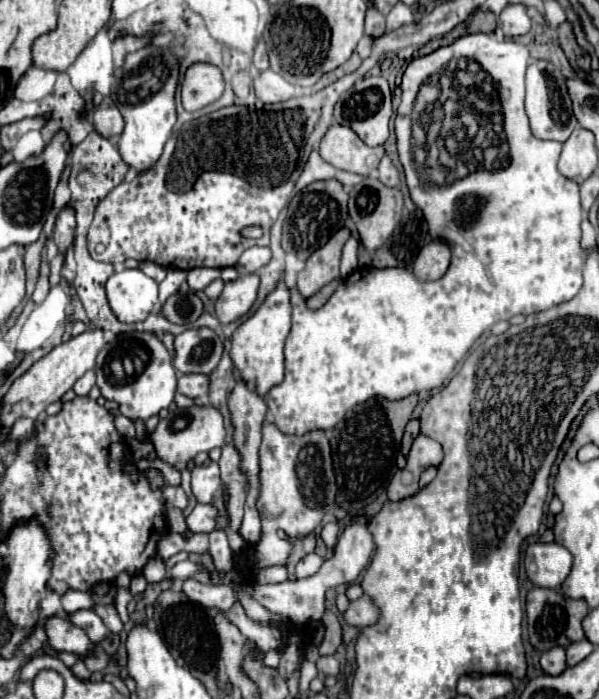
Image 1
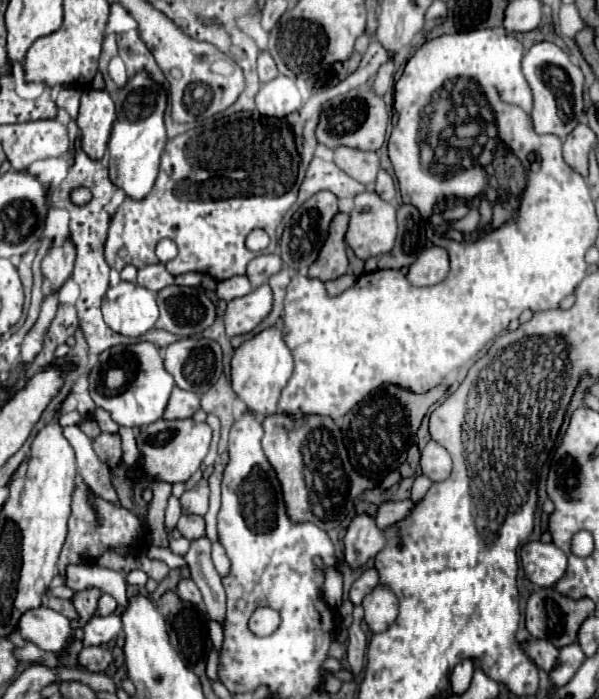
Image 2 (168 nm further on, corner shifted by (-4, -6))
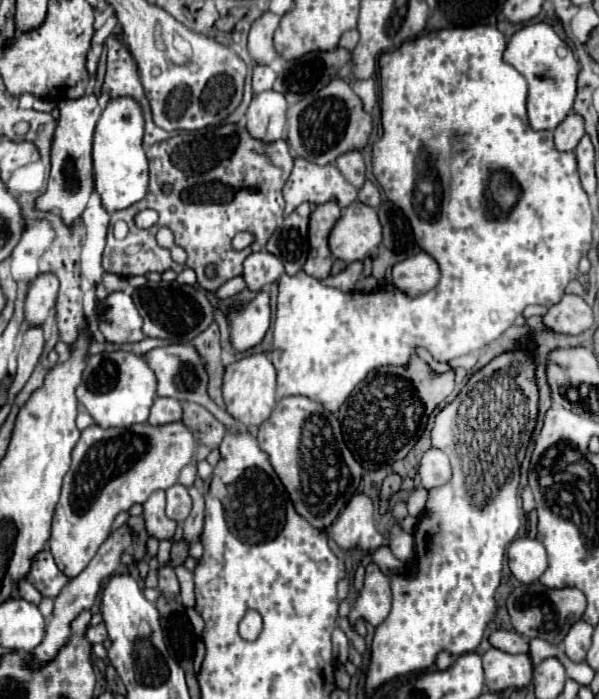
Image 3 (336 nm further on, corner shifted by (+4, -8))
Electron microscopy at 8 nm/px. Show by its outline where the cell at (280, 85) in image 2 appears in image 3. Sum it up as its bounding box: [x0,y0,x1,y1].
[247,89,287,143]

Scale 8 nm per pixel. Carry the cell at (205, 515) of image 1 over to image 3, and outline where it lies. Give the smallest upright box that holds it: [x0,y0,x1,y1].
[143,491,177,539]

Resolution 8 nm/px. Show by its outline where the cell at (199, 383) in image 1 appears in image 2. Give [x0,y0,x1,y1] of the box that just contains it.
[163,387,201,419]

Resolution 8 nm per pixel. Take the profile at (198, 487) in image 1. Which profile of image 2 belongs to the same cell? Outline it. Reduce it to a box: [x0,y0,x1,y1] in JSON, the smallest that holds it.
[181,477,209,515]

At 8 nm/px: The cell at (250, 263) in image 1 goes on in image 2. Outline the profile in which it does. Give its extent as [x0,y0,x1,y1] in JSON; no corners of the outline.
[247,255,283,287]

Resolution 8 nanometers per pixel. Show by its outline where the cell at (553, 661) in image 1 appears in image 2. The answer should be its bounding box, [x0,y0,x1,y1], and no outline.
[521,641,559,673]

